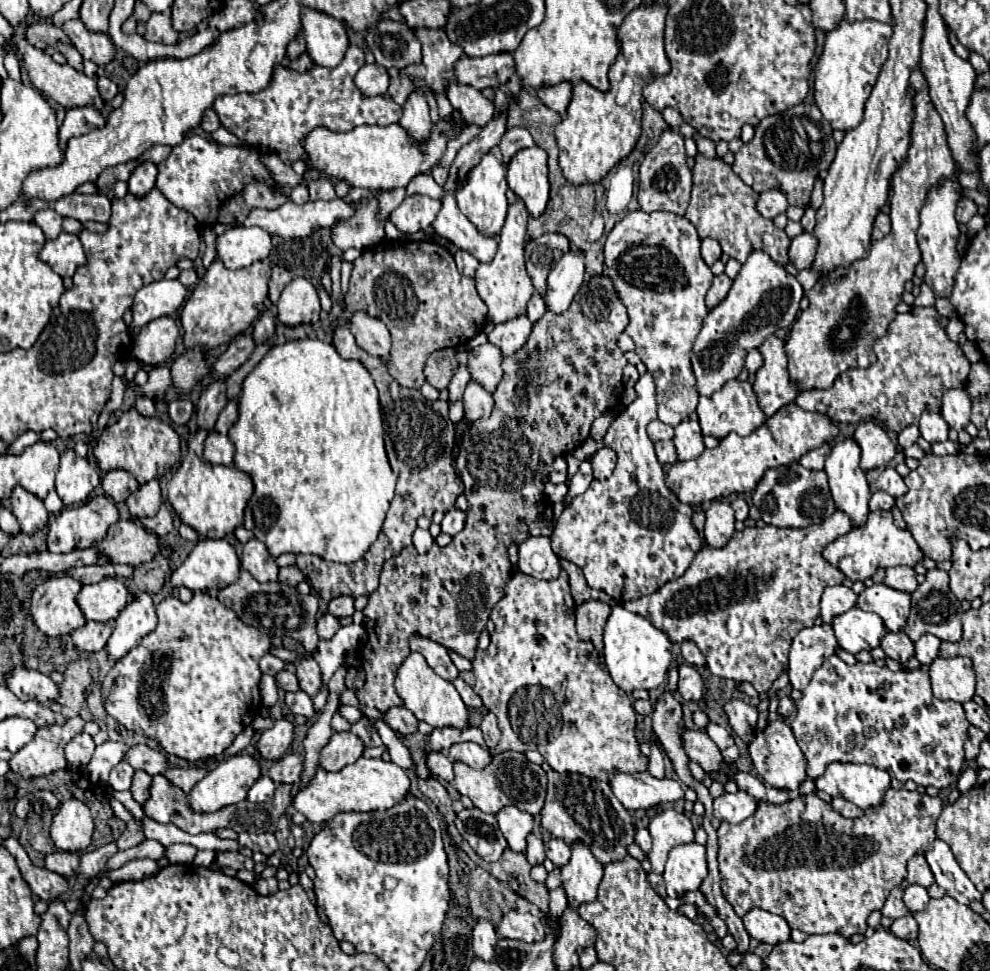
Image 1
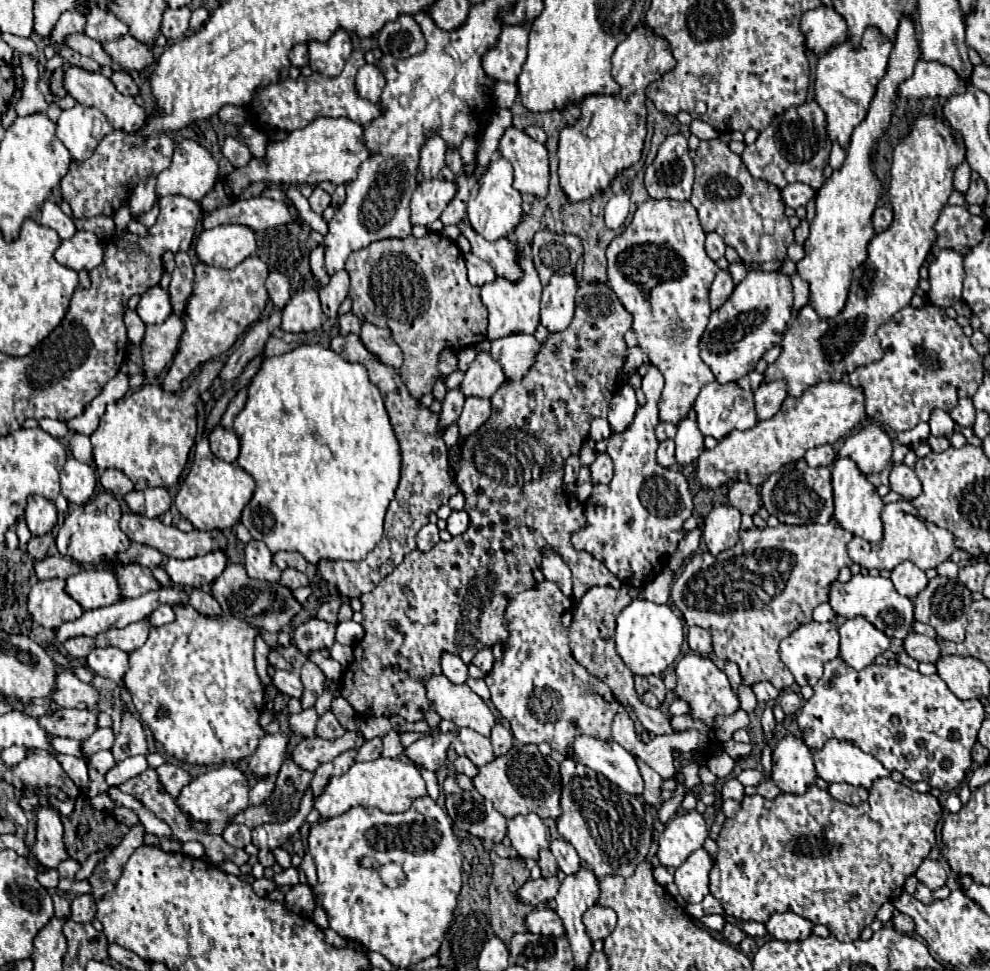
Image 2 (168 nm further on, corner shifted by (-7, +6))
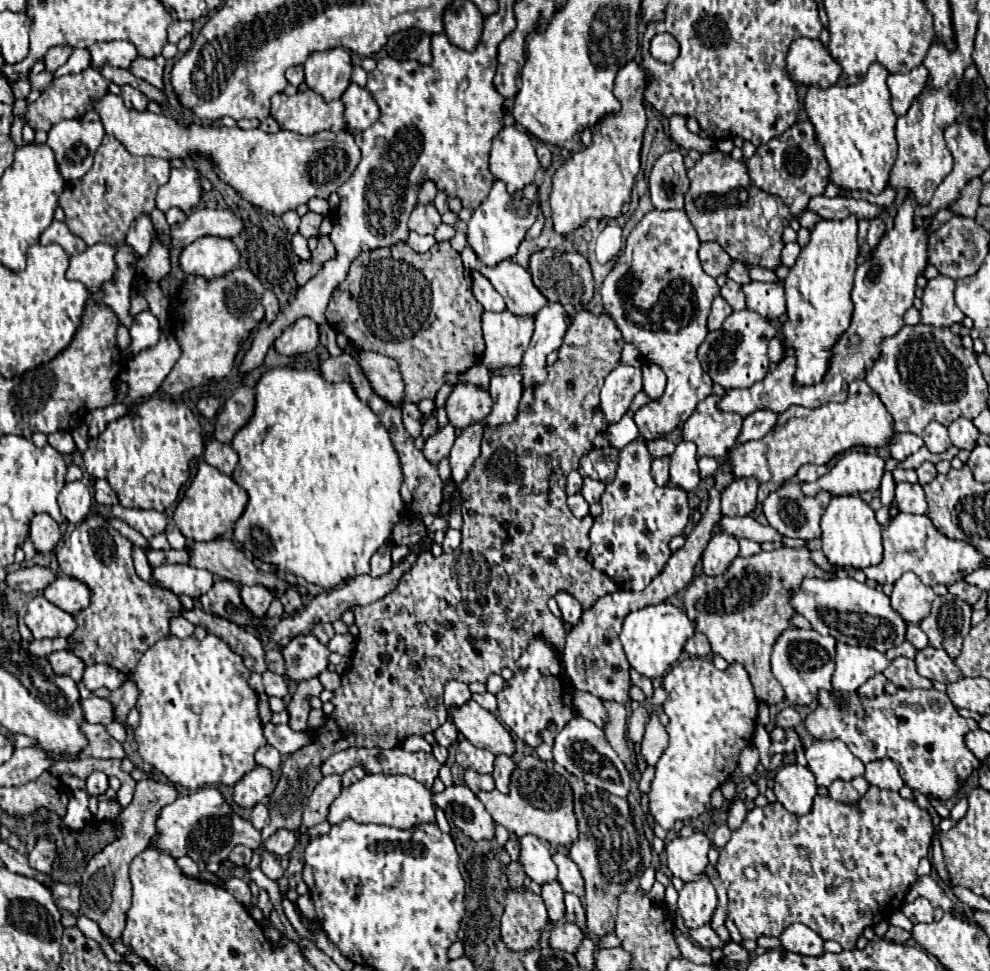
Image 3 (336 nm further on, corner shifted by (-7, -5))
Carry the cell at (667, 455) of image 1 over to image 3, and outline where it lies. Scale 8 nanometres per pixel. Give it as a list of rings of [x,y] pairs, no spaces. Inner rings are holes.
[[[655,458],[653,466],[651,466],[651,474],[657,486],[665,486],[669,482],[669,458]]]

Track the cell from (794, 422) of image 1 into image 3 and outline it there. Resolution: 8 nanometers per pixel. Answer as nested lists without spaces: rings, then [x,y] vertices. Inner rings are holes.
[[[857,379],[849,384],[849,398],[845,402],[827,402],[817,408],[789,406],[783,414],[779,414],[777,424],[767,436],[735,446],[729,452],[729,460],[733,460],[735,478],[755,476],[759,484],[765,484],[769,480],[783,484],[795,478],[797,470],[803,464],[827,464],[833,456],[853,446],[889,446],[893,442],[893,436],[893,418],[887,412],[885,404],[864,379]]]

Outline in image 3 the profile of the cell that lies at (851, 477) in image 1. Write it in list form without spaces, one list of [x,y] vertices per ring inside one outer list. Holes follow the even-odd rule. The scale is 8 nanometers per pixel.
[[[835,496],[821,518],[821,530],[821,550],[833,566],[863,570],[879,564],[883,558],[881,526],[875,520],[875,512],[857,496]]]

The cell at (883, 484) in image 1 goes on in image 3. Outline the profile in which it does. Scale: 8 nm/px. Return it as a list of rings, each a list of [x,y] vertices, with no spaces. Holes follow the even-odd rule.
[[[897,484],[895,488],[895,500],[899,504],[901,512],[911,512],[911,514],[927,514],[927,498],[923,492],[921,484]]]

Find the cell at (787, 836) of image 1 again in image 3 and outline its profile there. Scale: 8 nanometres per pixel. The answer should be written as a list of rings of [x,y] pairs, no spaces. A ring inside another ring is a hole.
[[[869,786],[865,796],[855,804],[837,802],[831,796],[817,796],[811,812],[797,818],[779,802],[753,808],[743,826],[733,832],[731,840],[719,852],[717,872],[727,884],[729,896],[727,918],[735,922],[745,940],[781,936],[787,926],[799,922],[815,930],[823,940],[835,940],[845,950],[853,950],[865,926],[889,920],[897,910],[909,886],[917,880],[915,870],[919,860],[929,854],[931,836],[933,822],[927,810],[919,808],[913,800],[901,798],[899,792],[881,790],[877,786]],[[845,860],[853,860],[855,868],[847,870]]]

